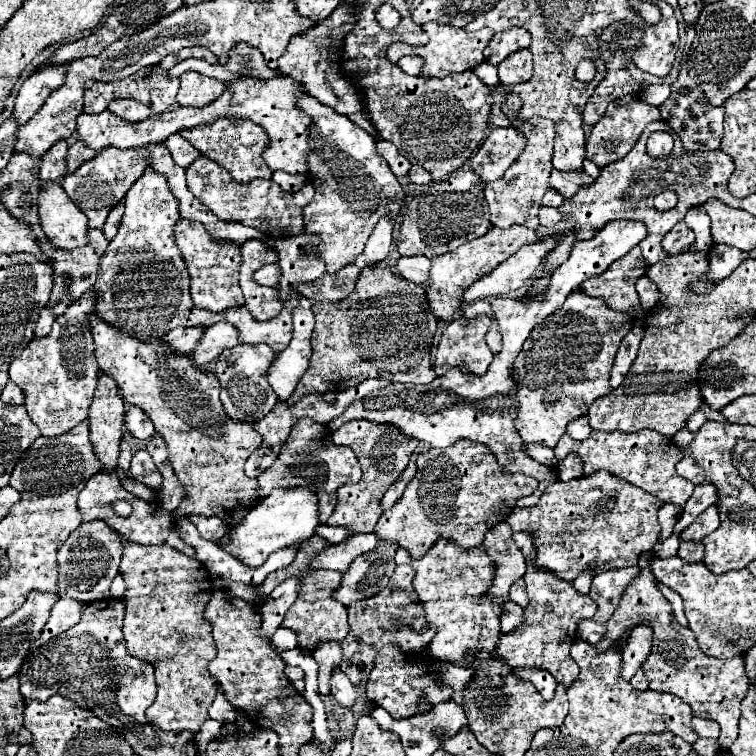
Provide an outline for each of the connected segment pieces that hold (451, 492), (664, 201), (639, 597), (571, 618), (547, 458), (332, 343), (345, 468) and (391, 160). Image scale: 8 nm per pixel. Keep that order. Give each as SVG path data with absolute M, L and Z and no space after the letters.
M461 441L445 451L429 449L417 457L417 475L397 505L377 523L379 539L397 541L413 559L423 557L437 539L449 539L461 549L479 547L489 527L507 519L523 495L531 495L539 481L523 473L507 473L495 455L479 443Z
M672 190L661 192L654 199L654 207L660 212L675 207L675 203L677 203L677 195Z
M643 567L639 575L629 583L629 587L623 591L621 601L617 605L617 611L611 615L607 623L607 631L599 643L593 647L597 651L615 649L623 643L623 633L637 627L637 625L651 625L653 629L653 647L651 655L643 663L643 673L649 681L649 689L673 693L679 699L683 699L687 705L691 705L693 715L701 719L711 719L721 725L719 745L723 749L729 749L731 743L737 739L737 723L739 723L739 705L749 689L749 679L745 679L745 665L743 657L737 659L713 659L705 655L695 641L695 635L689 627L681 627L677 619L673 617L669 601L663 597L663 593L657 587L657 579L653 577L651 567Z
M513 533L513 539L517 547L523 551L527 559L527 573L525 573L525 583L527 583L527 595L529 595L529 605L525 607L523 613L523 625L515 627L509 633L501 633L499 643L497 643L497 657L505 661L511 669L515 667L529 667L529 669L545 669L549 671L559 683L573 683L579 675L577 663L569 657L569 649L573 641L577 639L577 623L581 619L591 617L597 609L597 605L587 597L577 595L575 587L571 583L565 583L563 579L557 579L557 575L549 571L537 571L533 567L535 551L533 551L533 539L525 533Z
M523 443L523 451L531 457L531 459L535 459L537 463L543 463L543 465L547 465L547 467L555 467L559 461L555 459L555 455L553 455L553 449L545 449L543 445L539 445L539 443Z
M365 267L361 271L355 291L339 303L313 303L315 313L315 331L311 337L311 363L303 379L299 381L295 393L287 399L287 403L297 403L303 395L309 393L327 393L327 391L345 391L365 379L389 379L399 383L431 383L437 375L431 369L431 341L437 331L437 319L429 311L429 303L425 299L425 291L421 285L405 281L391 273L387 267Z
M301 419L301 423L293 427L285 447L281 449L277 463L273 463L273 467L265 471L265 475L259 475L257 499L265 499L275 487L281 487L281 489L305 487L317 495L319 521L325 523L337 505L337 489L345 483L357 483L361 479L361 465L355 453L347 447L337 447L329 439L329 435L331 431L325 425L313 423L313 419Z
M379 139L377 145L375 145L375 149L377 149L377 155L381 155L381 157L389 163L391 171L393 171L397 177L403 177L403 175L409 173L411 163L409 163L409 161L407 161L407 159L405 159L405 157L391 145L391 143Z

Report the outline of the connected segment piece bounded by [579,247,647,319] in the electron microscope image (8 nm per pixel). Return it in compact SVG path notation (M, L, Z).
M635 247L625 257L611 263L609 269L599 275L599 279L587 279L579 285L579 289L591 297L605 299L607 307L613 311L629 313L631 317L639 319L643 315L643 309L637 299L635 281L643 277L645 271L647 263L641 255L641 247Z

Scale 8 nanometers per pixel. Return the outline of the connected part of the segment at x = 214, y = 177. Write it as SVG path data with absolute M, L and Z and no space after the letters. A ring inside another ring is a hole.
M203 155L197 157L185 169L185 173L187 173L189 191L201 203L205 203L219 219L223 219L227 223L233 221L233 223L241 223L247 227L255 227L273 239L295 237L303 231L301 207L305 207L305 203L309 203L309 199L313 199L313 195L315 195L315 187L311 181L307 181L303 185L303 189L297 193L285 193L285 191L281 191L281 187L277 187L277 183L263 181L263 179L257 179L249 185L237 183L229 175L229 171L225 171L221 165L217 165L215 161L209 161Z

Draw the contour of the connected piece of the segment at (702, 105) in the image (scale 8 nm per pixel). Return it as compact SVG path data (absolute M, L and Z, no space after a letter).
M681 69L679 79L671 85L671 95L669 99L659 107L663 121L675 129L679 135L683 147L687 151L717 151L721 147L723 139L723 107L711 107L703 95L703 89L699 83L695 83L689 75L687 69Z

